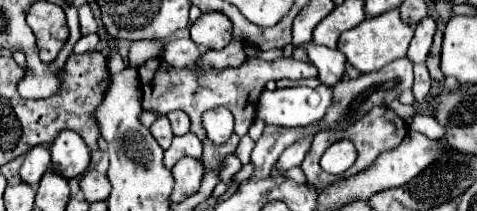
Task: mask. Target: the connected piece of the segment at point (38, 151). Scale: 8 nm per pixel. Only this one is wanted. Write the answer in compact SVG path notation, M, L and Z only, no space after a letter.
M37 145L33 147L27 155L25 155L25 161L21 165L21 171L19 171L19 177L29 183L31 187L37 187L39 185L39 179L43 177L43 173L49 169L49 163L51 163L51 155L49 155L49 149L45 145Z

